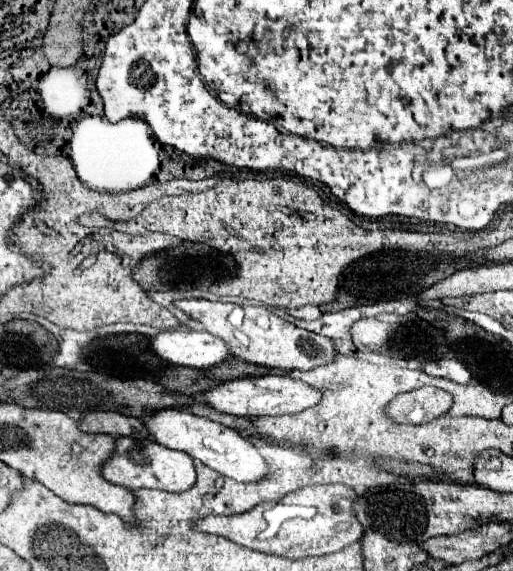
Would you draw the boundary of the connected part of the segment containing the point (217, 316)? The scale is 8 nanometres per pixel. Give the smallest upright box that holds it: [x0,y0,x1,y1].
[174,299,336,371]

